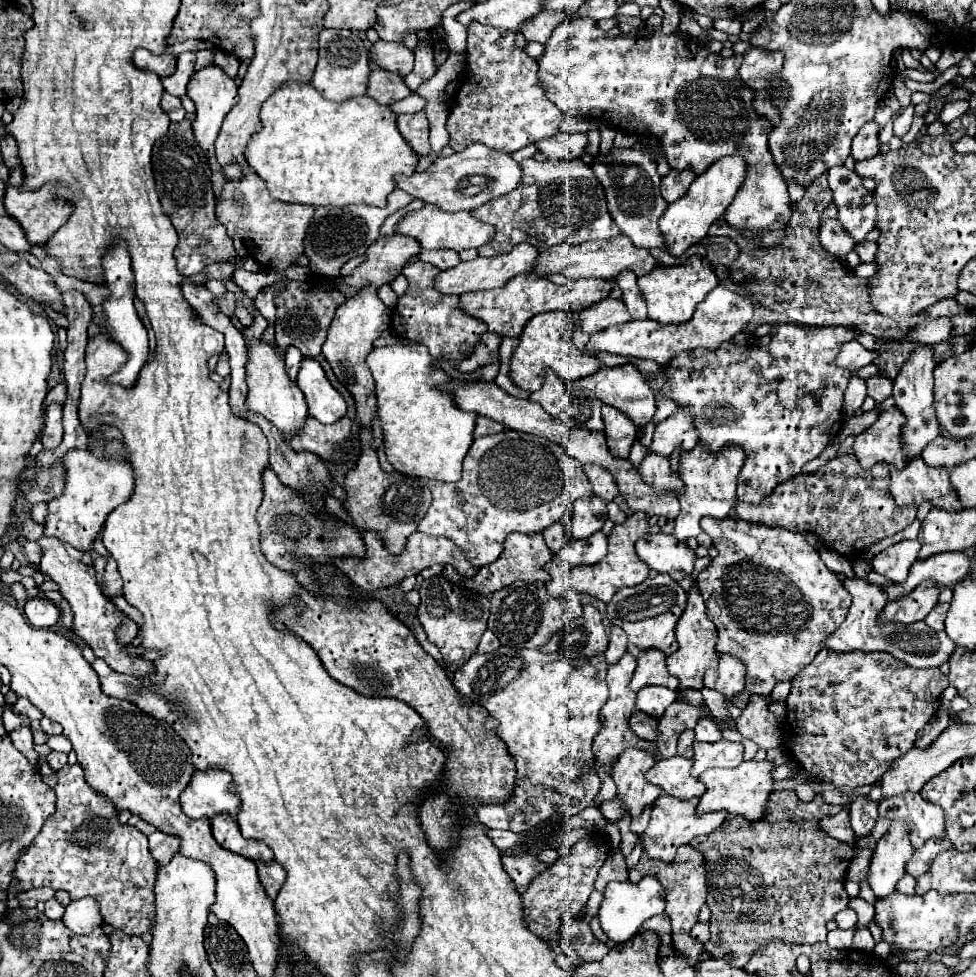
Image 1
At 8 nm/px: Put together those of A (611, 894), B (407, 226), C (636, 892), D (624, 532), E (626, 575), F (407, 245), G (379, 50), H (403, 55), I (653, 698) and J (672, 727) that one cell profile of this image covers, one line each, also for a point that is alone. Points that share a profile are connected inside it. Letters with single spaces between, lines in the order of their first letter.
A C
B
D E
F
G H
I
J

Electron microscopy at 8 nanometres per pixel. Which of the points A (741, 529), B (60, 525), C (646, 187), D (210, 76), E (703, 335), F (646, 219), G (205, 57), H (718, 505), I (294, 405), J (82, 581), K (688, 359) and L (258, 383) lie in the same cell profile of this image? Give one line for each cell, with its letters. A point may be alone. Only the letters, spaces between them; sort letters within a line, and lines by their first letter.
A
B
C F
D
E
G
H
I L
J
K

